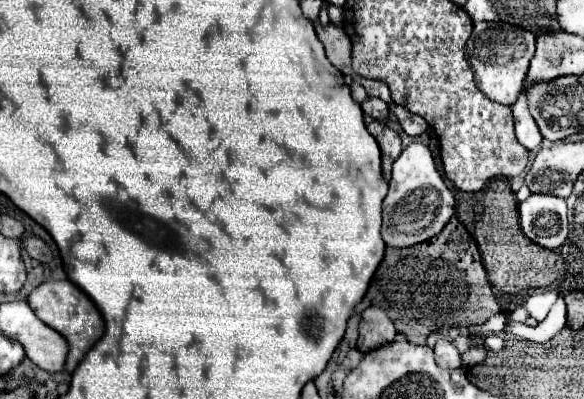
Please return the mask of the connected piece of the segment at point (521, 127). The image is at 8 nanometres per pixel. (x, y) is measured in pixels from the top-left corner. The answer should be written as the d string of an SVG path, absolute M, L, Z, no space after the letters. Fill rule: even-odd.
M519 95L519 99L515 101L515 105L511 105L511 111L513 111L513 119L515 119L515 133L517 133L517 139L519 143L533 151L541 145L543 137L537 129L537 123L533 121L531 113L529 113L529 107L527 107L527 101L525 101L525 95Z

